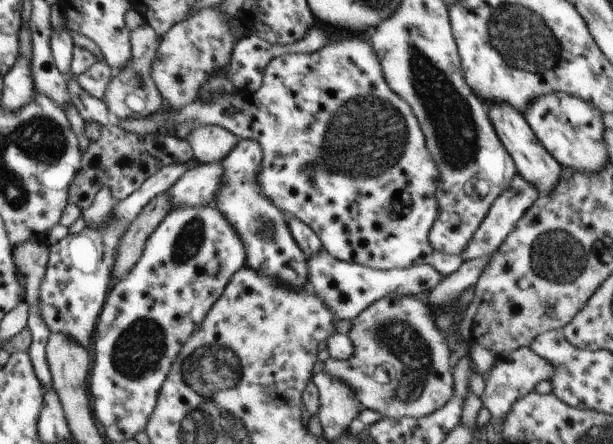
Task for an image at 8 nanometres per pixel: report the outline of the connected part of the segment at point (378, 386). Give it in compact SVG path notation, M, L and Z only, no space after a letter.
M387 295L360 312L352 322L348 336L354 344L355 354L344 361L328 359L324 371L348 384L363 408L378 411L382 416L392 419L418 418L429 416L451 400L454 392L451 352L446 336L433 322L431 310L424 297Z

